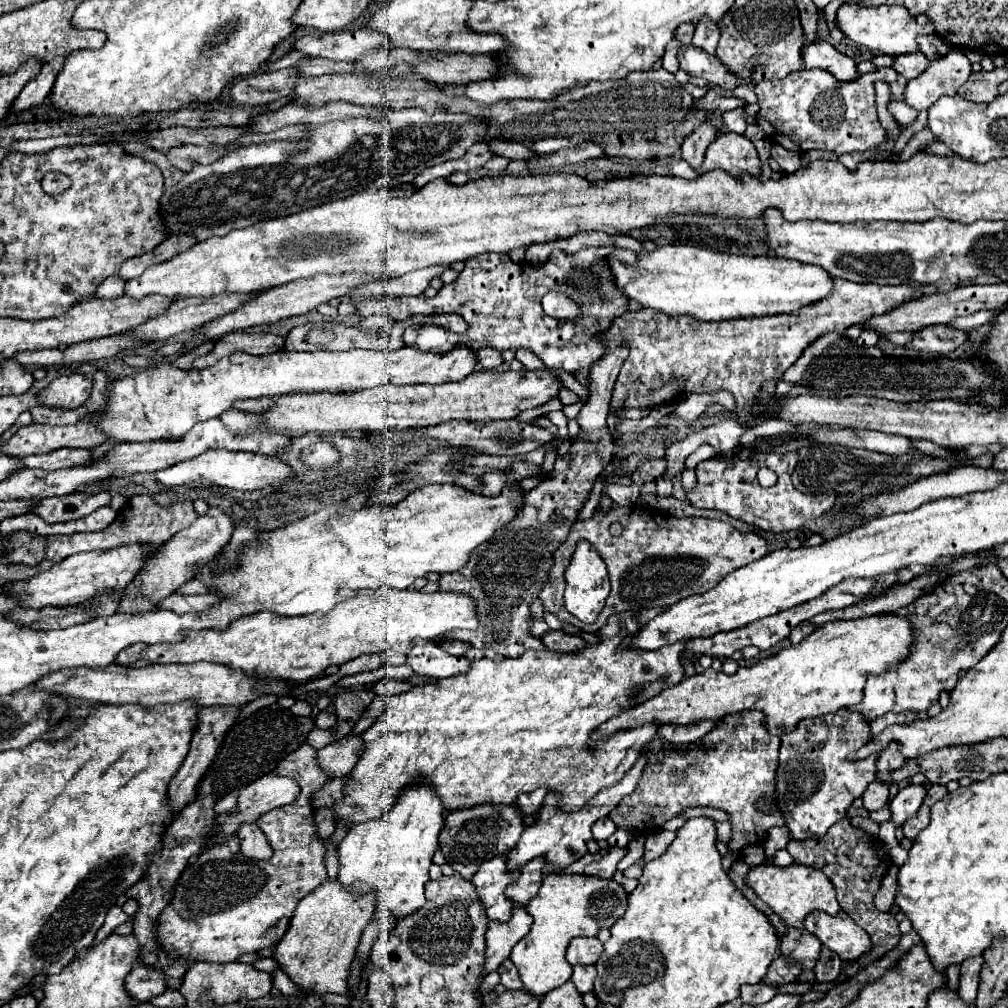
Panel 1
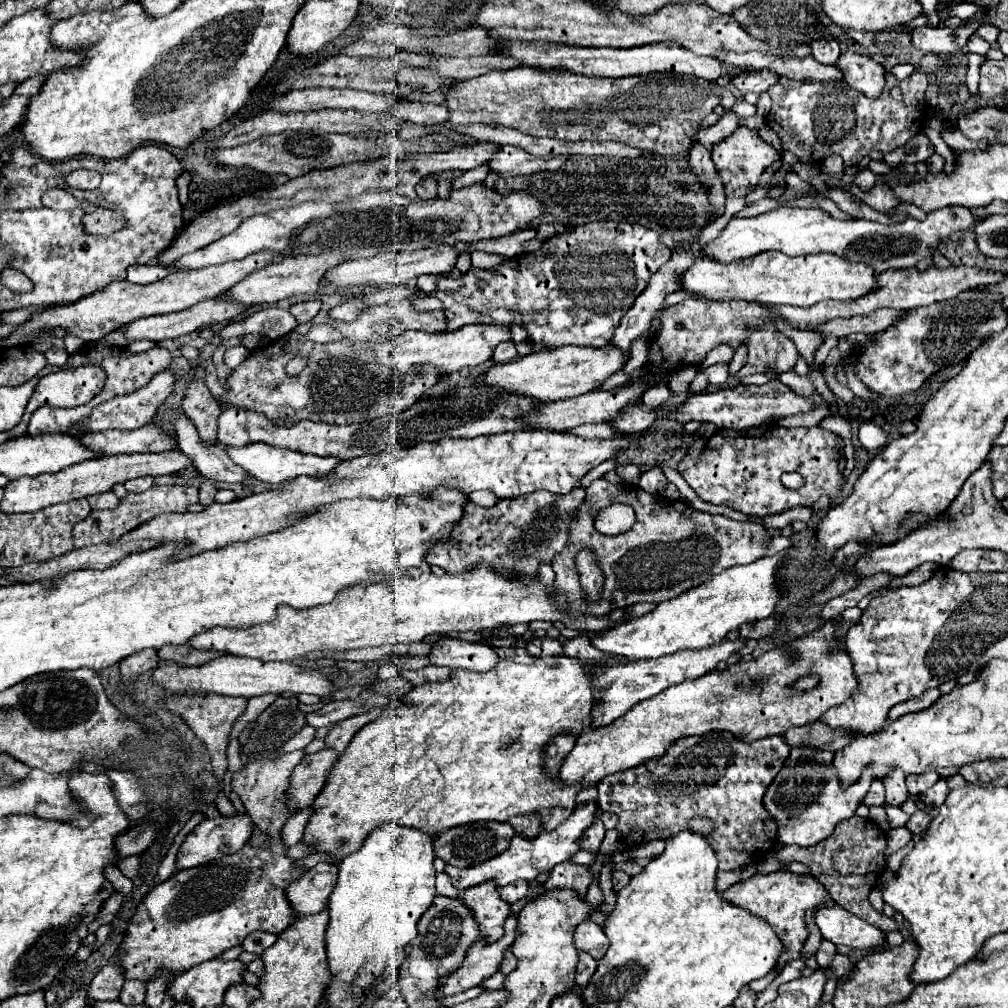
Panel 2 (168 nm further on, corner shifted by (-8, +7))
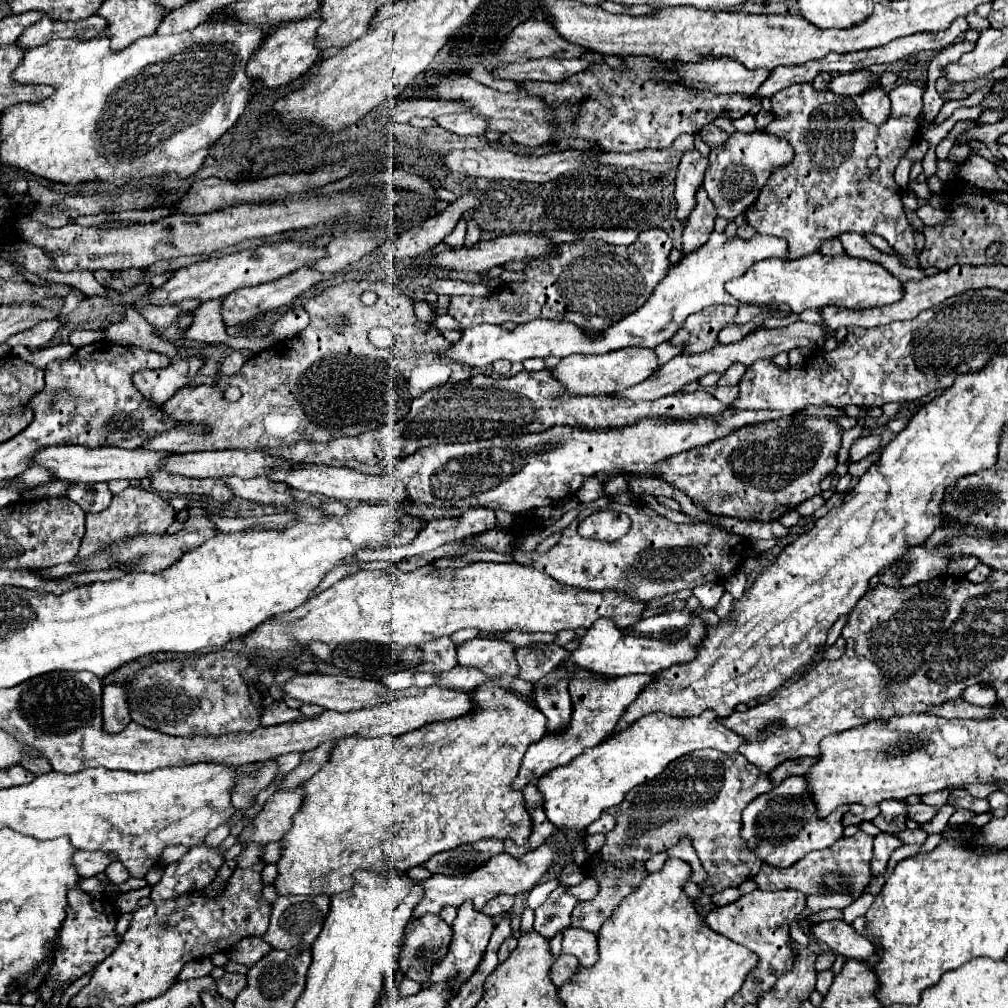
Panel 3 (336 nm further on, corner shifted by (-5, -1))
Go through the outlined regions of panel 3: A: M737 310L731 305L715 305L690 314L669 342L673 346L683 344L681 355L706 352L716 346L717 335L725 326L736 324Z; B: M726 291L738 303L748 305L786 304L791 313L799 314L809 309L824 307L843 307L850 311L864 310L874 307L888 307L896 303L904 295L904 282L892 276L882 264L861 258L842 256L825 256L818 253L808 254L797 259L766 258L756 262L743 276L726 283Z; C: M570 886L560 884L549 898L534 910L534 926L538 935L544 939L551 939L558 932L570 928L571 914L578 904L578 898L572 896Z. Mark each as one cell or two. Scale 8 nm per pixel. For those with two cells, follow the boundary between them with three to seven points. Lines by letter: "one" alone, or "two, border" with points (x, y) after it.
A: one
B: one
C: one

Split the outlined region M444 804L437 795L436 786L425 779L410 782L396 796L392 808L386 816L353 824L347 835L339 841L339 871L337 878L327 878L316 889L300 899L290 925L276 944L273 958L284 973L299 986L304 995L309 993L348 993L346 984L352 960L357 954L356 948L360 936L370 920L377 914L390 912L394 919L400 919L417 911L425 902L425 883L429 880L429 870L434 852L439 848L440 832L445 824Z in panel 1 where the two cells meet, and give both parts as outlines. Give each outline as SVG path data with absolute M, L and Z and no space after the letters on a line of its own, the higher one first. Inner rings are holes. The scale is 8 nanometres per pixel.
M425 778L410 782L399 791L386 816L353 824L339 841L338 881L353 893L375 891L376 914L390 912L394 919L400 919L417 911L425 902L428 868L433 862L434 852L439 848L445 812L436 786Z
M327 878L316 889L300 899L290 925L276 944L273 958L284 973L299 986L304 995L309 993L348 993L346 984L360 936L370 920L376 917L377 894L353 893L338 878Z

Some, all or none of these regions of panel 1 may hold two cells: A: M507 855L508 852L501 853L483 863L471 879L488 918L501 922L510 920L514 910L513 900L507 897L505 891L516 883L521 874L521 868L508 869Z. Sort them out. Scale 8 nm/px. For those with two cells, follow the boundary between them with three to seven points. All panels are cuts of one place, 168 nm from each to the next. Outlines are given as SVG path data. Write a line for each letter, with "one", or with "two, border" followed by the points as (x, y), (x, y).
A: one

